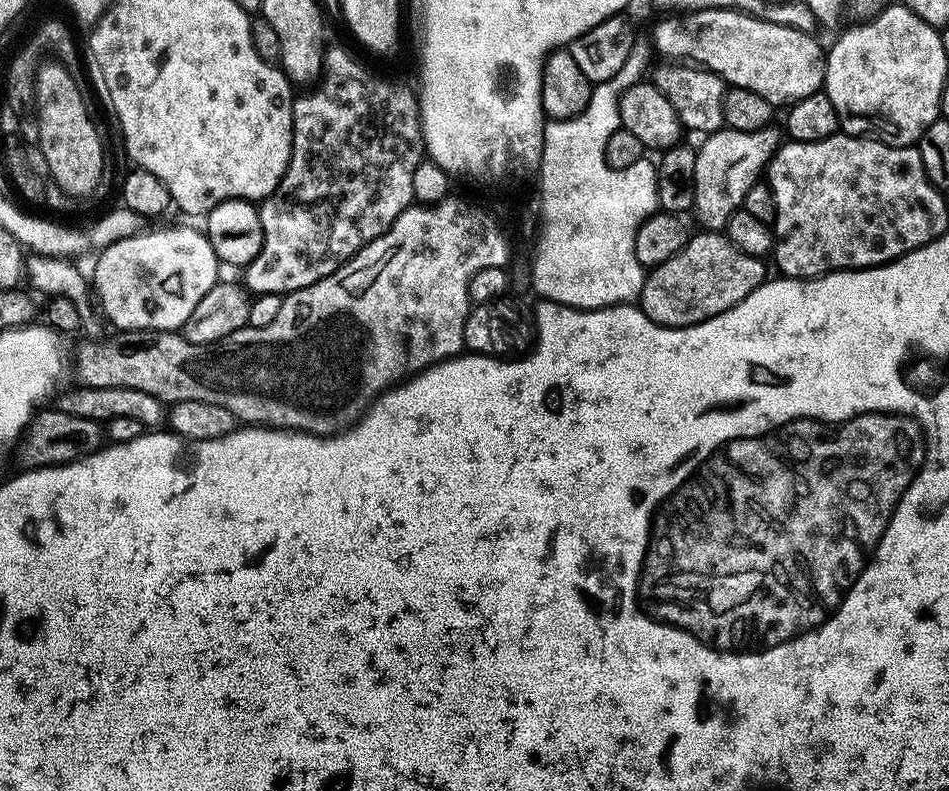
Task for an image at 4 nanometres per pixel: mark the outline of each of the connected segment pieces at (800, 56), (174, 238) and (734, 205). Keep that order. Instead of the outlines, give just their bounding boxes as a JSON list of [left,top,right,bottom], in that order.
[[652,9,825,106],[90,228,222,334],[692,126,782,230]]

